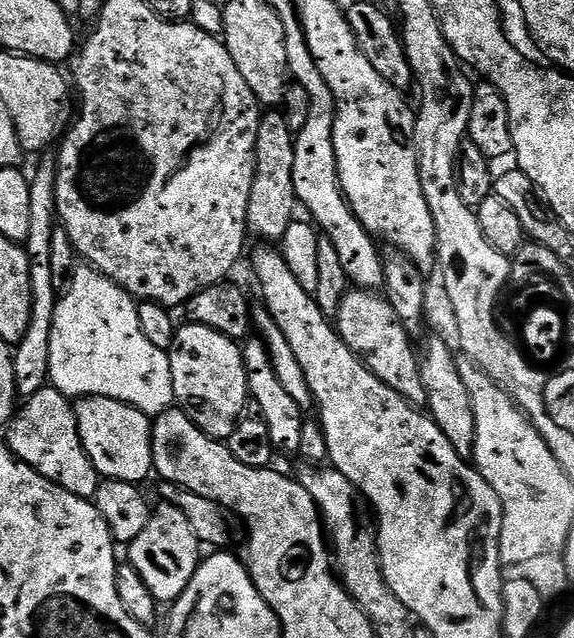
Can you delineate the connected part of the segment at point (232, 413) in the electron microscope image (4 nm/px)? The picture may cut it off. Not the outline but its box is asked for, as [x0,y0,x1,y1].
[169,321,249,441]

